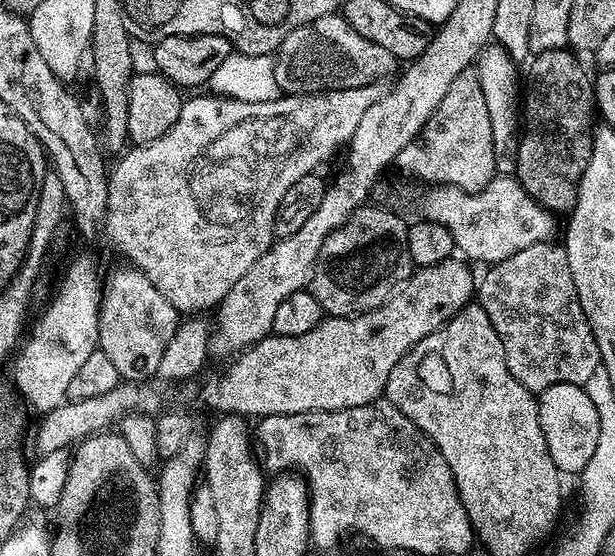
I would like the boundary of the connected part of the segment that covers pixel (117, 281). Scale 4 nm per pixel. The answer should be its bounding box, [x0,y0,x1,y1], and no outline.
[98,264,180,384]

